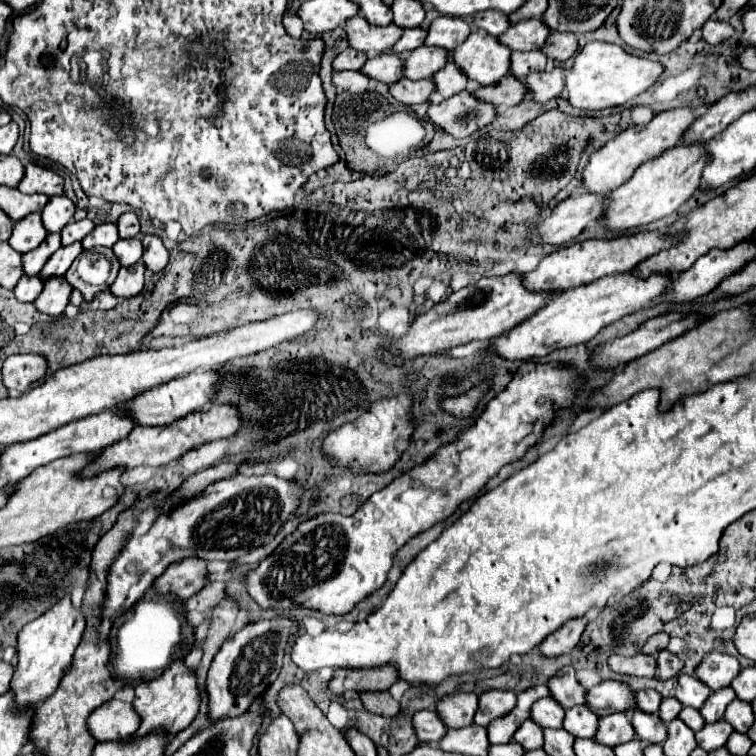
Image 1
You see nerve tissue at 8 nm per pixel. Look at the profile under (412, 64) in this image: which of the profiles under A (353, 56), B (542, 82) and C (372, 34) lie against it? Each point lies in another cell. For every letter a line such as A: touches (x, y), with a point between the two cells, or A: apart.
A: apart
B: apart
C: apart

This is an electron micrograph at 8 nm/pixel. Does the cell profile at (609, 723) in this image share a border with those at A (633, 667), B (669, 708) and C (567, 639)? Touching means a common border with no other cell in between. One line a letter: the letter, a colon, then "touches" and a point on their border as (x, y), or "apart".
A: apart
B: apart
C: apart

